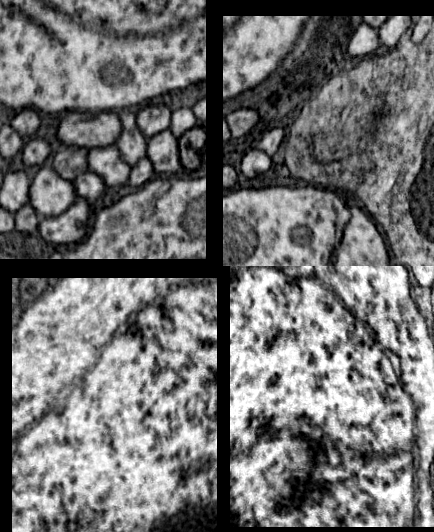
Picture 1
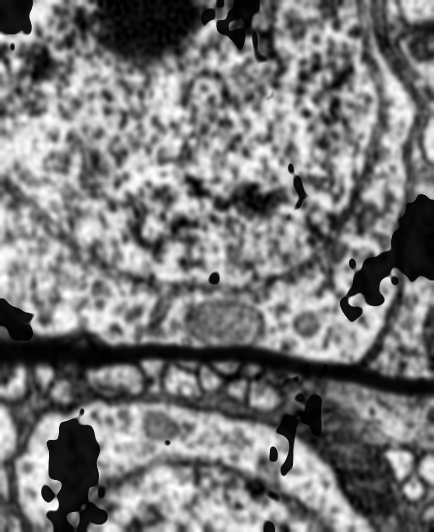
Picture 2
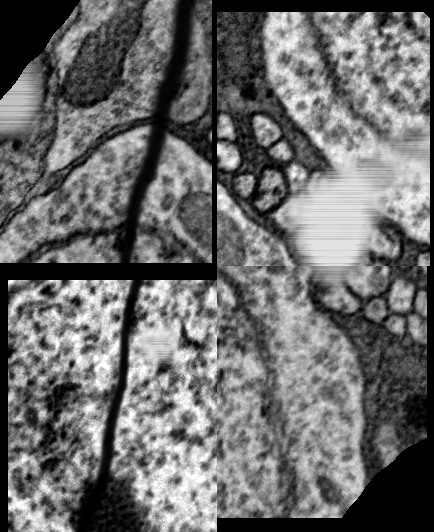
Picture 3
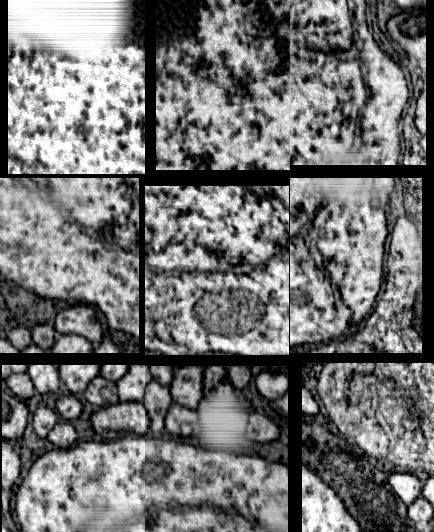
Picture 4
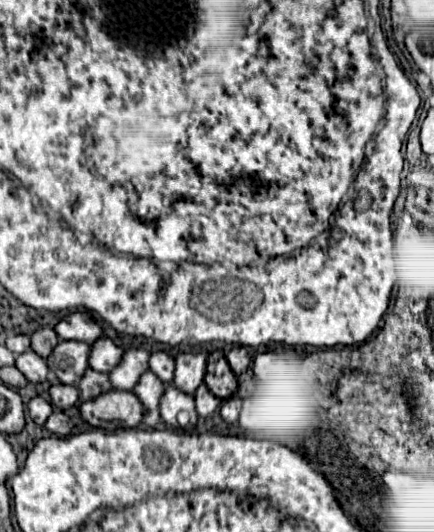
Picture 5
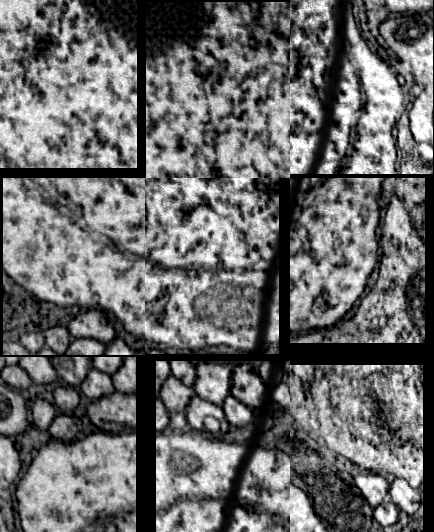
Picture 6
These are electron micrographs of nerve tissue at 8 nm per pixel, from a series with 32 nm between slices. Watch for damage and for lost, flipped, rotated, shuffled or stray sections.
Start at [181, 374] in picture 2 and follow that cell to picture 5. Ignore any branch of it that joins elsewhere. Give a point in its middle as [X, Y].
[172, 402]

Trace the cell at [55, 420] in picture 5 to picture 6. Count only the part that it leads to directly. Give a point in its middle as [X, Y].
[63, 429]

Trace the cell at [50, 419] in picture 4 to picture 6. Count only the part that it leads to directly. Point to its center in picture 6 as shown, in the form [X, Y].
[43, 412]

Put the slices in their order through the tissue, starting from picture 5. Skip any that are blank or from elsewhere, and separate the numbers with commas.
5, 2, 6, 3, 4, 1

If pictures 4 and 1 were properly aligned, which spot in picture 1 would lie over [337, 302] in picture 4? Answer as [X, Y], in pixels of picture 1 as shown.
[337, 227]

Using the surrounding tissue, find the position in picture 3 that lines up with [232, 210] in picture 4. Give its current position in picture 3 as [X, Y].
[159, 314]

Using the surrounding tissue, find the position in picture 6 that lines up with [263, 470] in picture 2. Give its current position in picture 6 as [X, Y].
[255, 487]

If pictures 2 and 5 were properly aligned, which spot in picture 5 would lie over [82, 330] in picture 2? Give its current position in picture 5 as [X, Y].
[82, 304]

